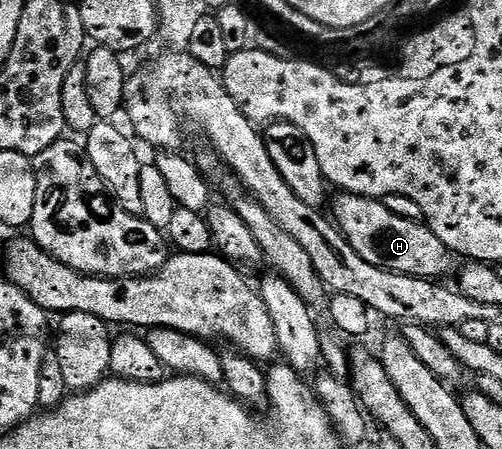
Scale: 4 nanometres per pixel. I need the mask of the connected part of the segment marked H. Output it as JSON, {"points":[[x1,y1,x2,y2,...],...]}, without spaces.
{"points":[[342,192,334,200,332,219,342,231,342,236,352,246,364,262,371,266,380,266,380,270,388,270,405,276,419,276,425,280,446,278,450,267,456,263,454,253,432,234,425,223,400,218,400,214,392,214,381,199,372,196,354,196,351,192]]}

